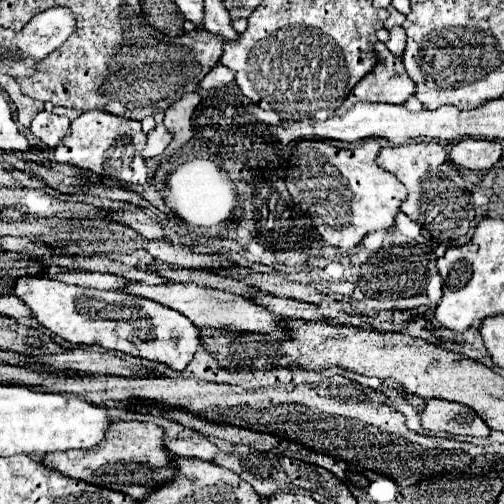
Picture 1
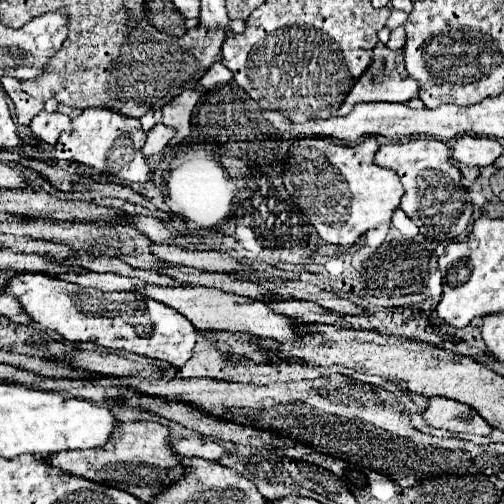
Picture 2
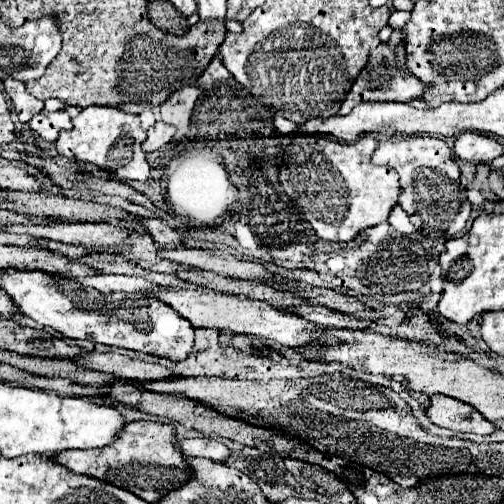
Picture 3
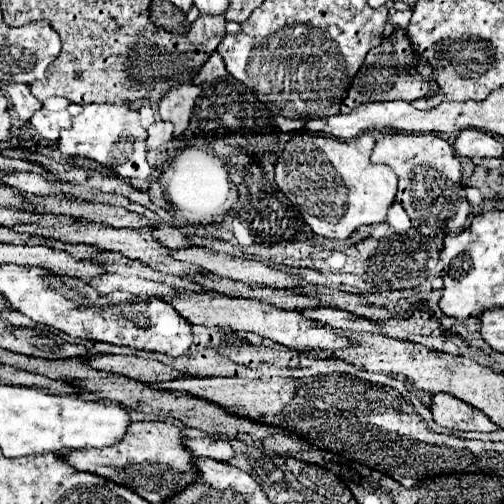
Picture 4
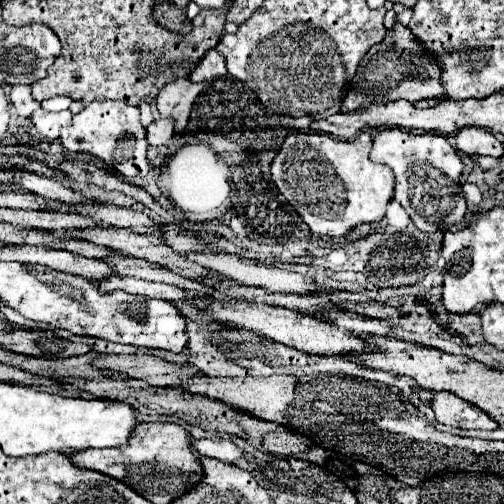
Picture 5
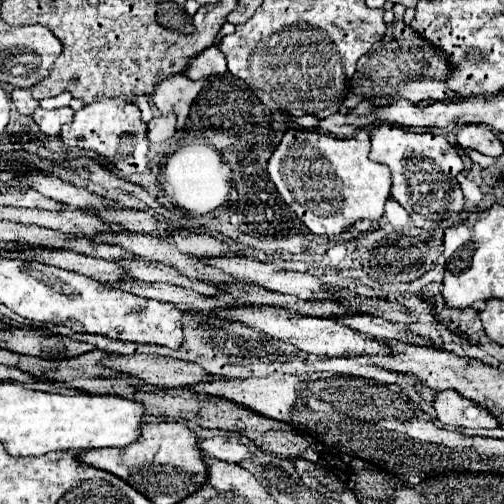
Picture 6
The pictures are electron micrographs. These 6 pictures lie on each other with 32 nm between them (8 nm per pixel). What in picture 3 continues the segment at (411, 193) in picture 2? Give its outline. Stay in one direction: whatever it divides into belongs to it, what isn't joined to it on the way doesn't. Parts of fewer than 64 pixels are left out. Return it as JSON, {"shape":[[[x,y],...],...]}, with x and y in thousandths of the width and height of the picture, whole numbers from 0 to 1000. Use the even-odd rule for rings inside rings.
{"shape":[[[786,270],[754,278],[742,310],[742,325],[774,329],[794,349],[794,397],[790,405],[813,429],[817,444],[857,472],[893,472],[925,456],[933,433],[933,401],[921,389],[913,365],[913,329],[897,310],[897,294],[885,278],[861,270]],[[893,405],[905,405],[893,417]]]}

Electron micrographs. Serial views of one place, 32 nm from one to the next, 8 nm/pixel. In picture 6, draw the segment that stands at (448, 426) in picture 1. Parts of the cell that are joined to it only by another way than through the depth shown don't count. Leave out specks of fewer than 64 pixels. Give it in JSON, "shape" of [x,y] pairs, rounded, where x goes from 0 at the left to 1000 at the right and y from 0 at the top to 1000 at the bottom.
{"shape":[[[877,774],[861,794],[865,825],[873,837],[889,845],[921,845],[921,849],[988,849],[992,837],[976,817],[952,810],[952,802],[937,802],[937,794],[913,786],[897,774]]]}

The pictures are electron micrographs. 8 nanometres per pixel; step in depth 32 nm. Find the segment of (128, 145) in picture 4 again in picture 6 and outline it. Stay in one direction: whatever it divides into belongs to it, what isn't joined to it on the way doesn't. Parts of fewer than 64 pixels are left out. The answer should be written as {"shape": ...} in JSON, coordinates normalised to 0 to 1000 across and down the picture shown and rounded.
{"shape":[[[198,198],[183,202],[175,210],[163,210],[151,226],[143,246],[127,246],[123,282],[139,294],[159,290],[187,298],[202,310],[210,310],[238,341],[262,345],[262,341],[286,341],[294,313],[294,274],[290,274],[290,242],[278,234],[278,214],[266,206],[254,206],[246,198]]]}

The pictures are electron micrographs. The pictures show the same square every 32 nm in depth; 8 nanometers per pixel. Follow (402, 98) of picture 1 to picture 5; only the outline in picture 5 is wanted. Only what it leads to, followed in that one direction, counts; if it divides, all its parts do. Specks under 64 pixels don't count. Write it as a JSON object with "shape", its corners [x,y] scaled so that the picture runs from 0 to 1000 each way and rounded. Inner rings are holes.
{"shape":[[[786,44],[762,71],[762,79],[730,99],[722,119],[714,119],[714,135],[706,139],[706,151],[698,155],[698,175],[690,190],[679,202],[679,222],[698,222],[714,206],[766,206],[794,194],[806,194],[813,202],[829,202],[841,194],[877,194],[877,163],[873,163],[873,123],[865,111],[857,111],[825,75],[817,63]],[[837,135],[857,135],[853,143],[837,143]],[[810,147],[810,151],[802,151]],[[833,159],[853,159],[853,187],[845,187],[845,167]],[[790,175],[790,179],[786,179]],[[790,183],[790,187],[786,187]]]}

